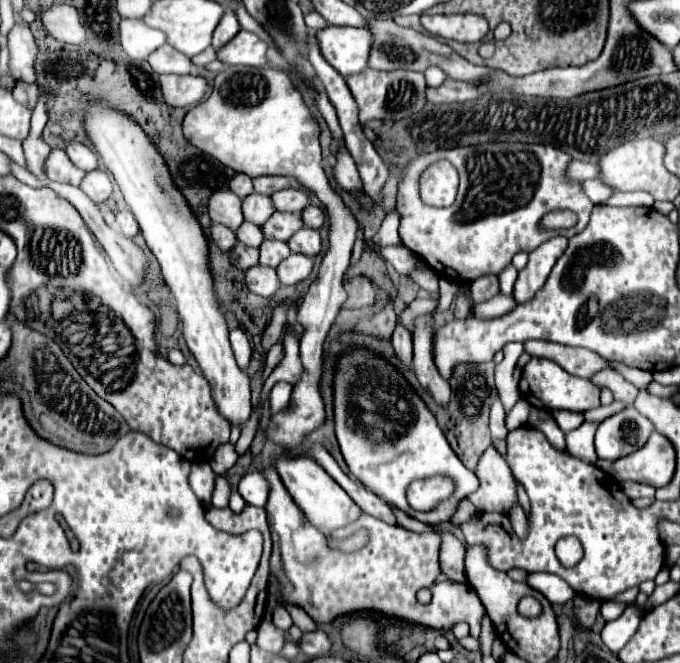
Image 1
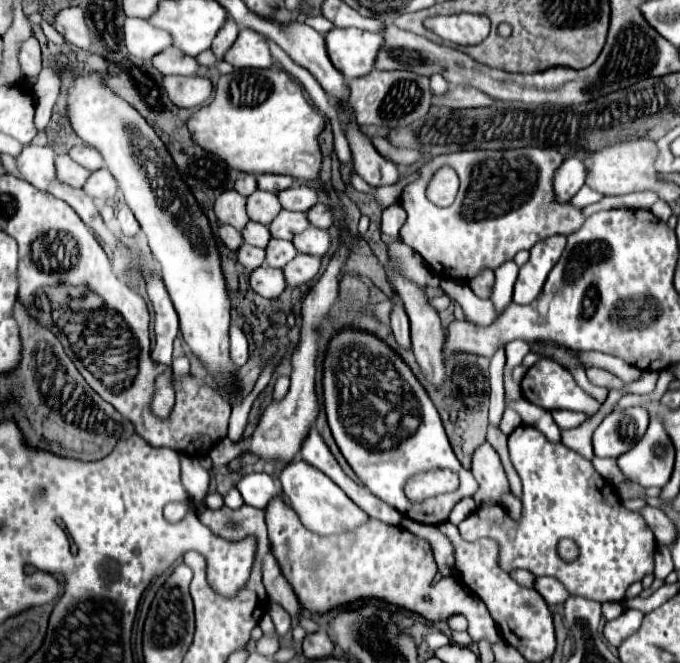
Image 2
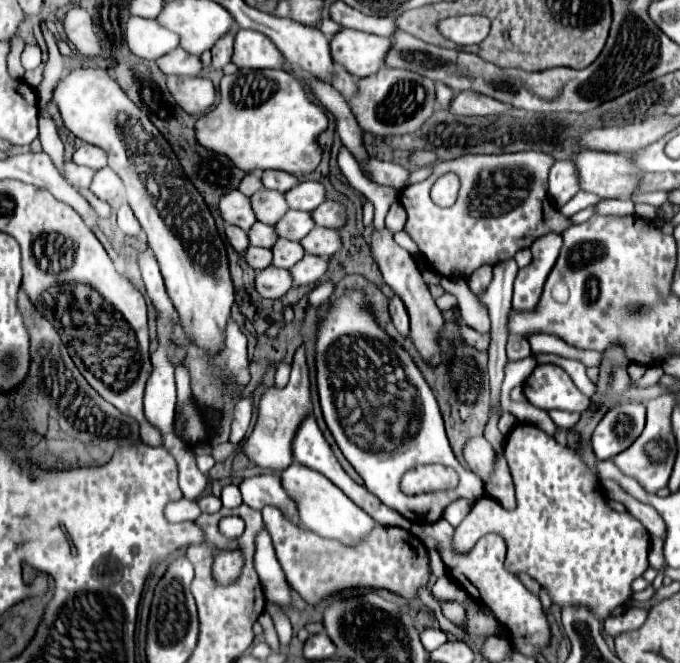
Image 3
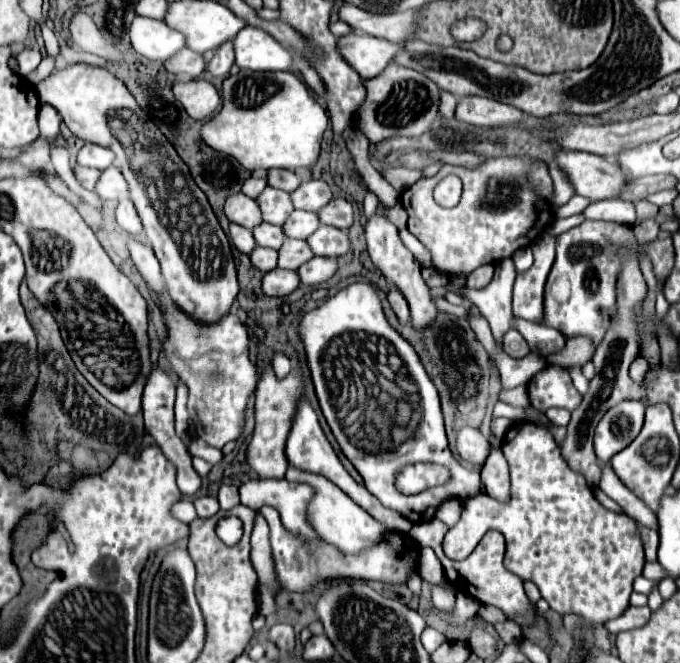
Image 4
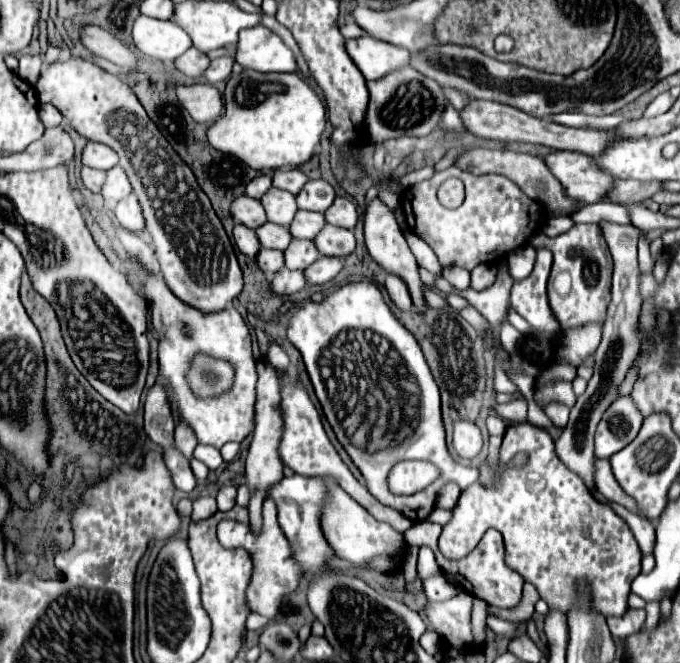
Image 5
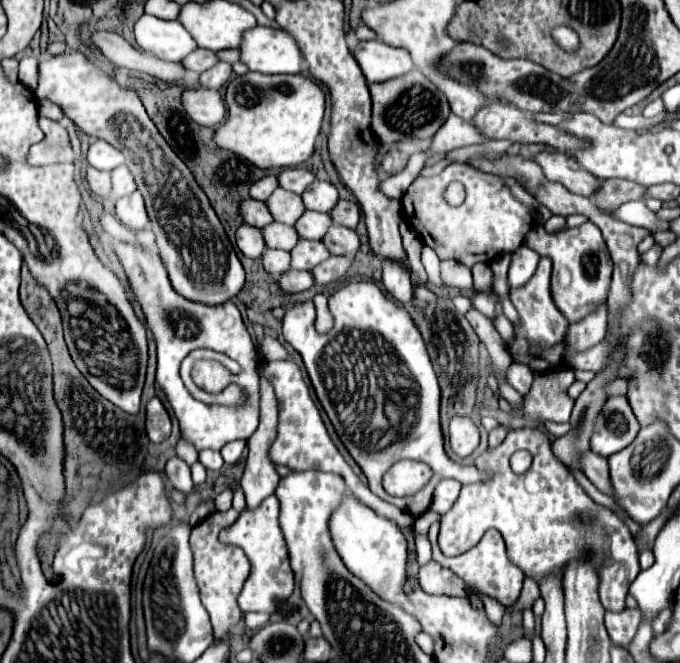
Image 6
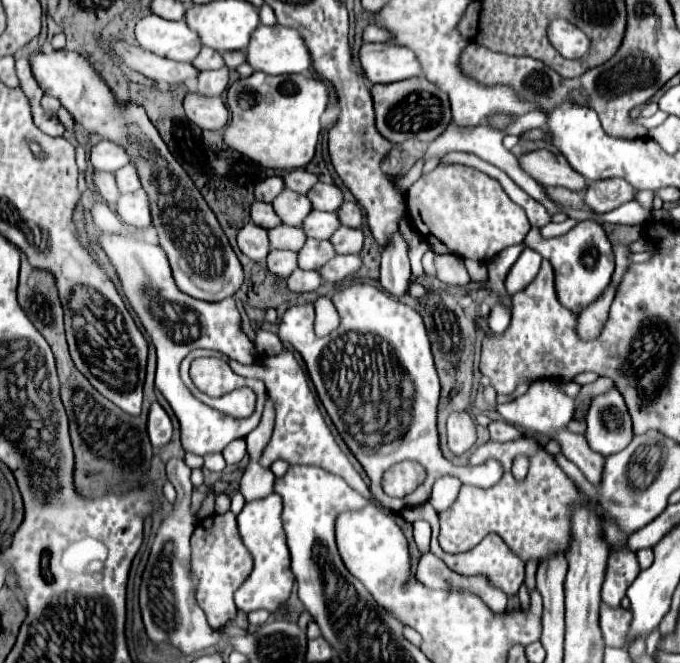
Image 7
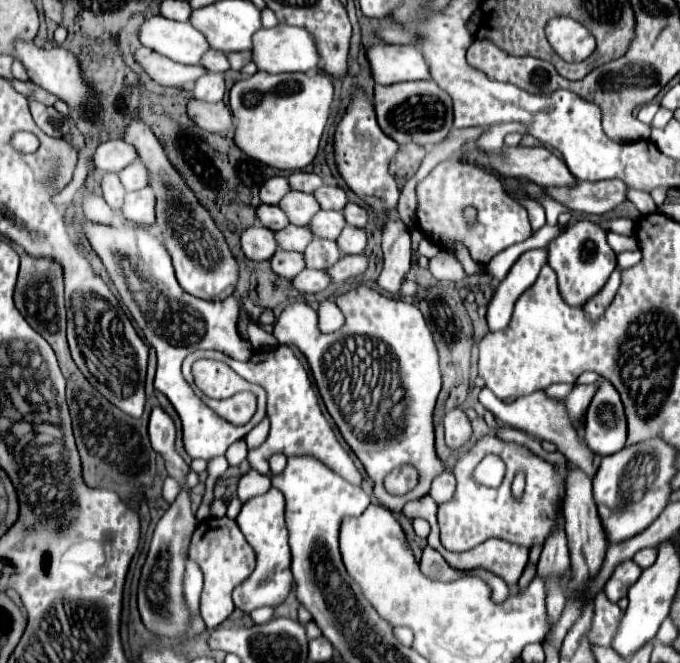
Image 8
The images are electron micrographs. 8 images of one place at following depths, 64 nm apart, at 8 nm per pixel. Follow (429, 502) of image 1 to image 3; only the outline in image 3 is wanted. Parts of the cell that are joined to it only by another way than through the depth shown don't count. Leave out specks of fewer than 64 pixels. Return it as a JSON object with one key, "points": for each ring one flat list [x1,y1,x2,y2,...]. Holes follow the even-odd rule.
{"points":[[430,464,406,472,400,483,400,489,406,495,414,496,432,490,448,490,452,484,458,484,458,476,452,468]]}

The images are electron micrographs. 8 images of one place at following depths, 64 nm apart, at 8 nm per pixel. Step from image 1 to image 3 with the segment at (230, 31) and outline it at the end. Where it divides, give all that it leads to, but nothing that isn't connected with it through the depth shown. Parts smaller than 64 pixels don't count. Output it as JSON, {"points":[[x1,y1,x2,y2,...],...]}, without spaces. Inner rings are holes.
{"points":[[228,32,224,34,214,46,212,46,212,66,222,70,224,64,230,62,232,58,232,42,234,42,234,34]]}

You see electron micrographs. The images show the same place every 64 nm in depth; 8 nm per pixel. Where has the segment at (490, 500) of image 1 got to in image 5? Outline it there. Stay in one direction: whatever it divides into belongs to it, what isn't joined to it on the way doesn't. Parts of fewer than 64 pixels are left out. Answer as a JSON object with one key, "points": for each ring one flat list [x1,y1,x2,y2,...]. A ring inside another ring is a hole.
{"points":[[460,422,454,424,454,450,462,456,462,458,476,458,482,450,482,434,480,428,472,422]]}

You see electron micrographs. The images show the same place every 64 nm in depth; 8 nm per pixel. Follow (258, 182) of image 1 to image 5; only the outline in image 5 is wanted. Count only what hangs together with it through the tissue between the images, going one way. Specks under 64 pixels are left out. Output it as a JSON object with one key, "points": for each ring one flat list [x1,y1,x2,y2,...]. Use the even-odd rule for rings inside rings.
{"points":[[278,168,278,170,274,170,274,176,272,176,272,184,276,188,280,188,280,190,288,190,290,194,300,192,300,188,304,186,304,182,308,182,308,178,298,168,292,168,292,170]]}

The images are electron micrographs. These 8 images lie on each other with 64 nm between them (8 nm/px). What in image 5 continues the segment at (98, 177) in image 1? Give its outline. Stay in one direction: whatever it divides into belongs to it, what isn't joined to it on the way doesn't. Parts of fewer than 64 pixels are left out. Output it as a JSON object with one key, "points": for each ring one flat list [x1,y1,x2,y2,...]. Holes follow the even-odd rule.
{"points":[[114,166,106,172,106,182,102,186,102,196,110,200,110,194,116,198,124,198,132,192,132,186,128,184,128,178,124,176,120,166]]}

